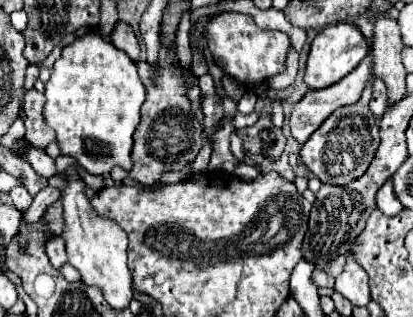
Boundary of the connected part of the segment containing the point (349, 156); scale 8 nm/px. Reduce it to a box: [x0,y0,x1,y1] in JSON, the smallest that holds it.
[301,82,379,186]

